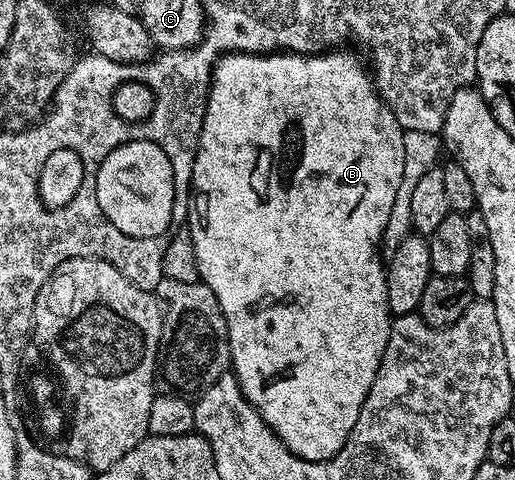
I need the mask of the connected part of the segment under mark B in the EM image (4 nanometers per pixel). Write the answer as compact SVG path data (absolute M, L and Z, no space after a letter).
M342 50L320 54L235 54L219 57L210 76L210 91L202 130L198 134L198 150L194 153L190 177L190 207L185 225L196 248L196 268L201 282L216 296L224 312L230 341L230 366L238 379L242 394L272 427L278 439L293 454L309 462L327 462L344 448L356 416L376 380L384 348L388 344L392 315L388 308L386 267L380 253L384 224L392 213L392 203L404 176L404 131L396 116L378 95L371 71L366 70L350 54Z

